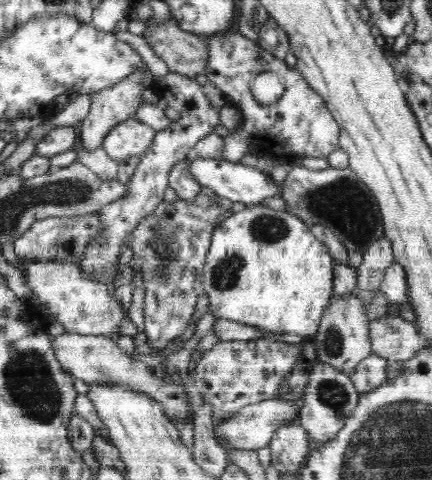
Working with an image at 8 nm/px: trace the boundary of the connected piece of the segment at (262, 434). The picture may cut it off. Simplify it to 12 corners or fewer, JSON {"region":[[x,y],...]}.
{"region":[[272,397],[242,407],[214,428],[218,445],[268,446],[296,420],[294,401]]}

